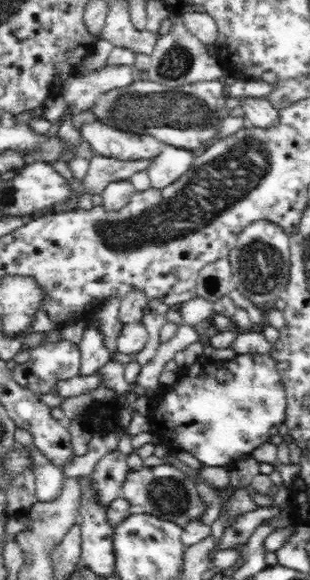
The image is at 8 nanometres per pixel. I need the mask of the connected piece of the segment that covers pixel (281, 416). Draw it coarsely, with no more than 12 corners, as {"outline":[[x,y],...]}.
{"outline":[[269,354],[202,357],[162,391],[159,433],[232,467],[286,418]]}

